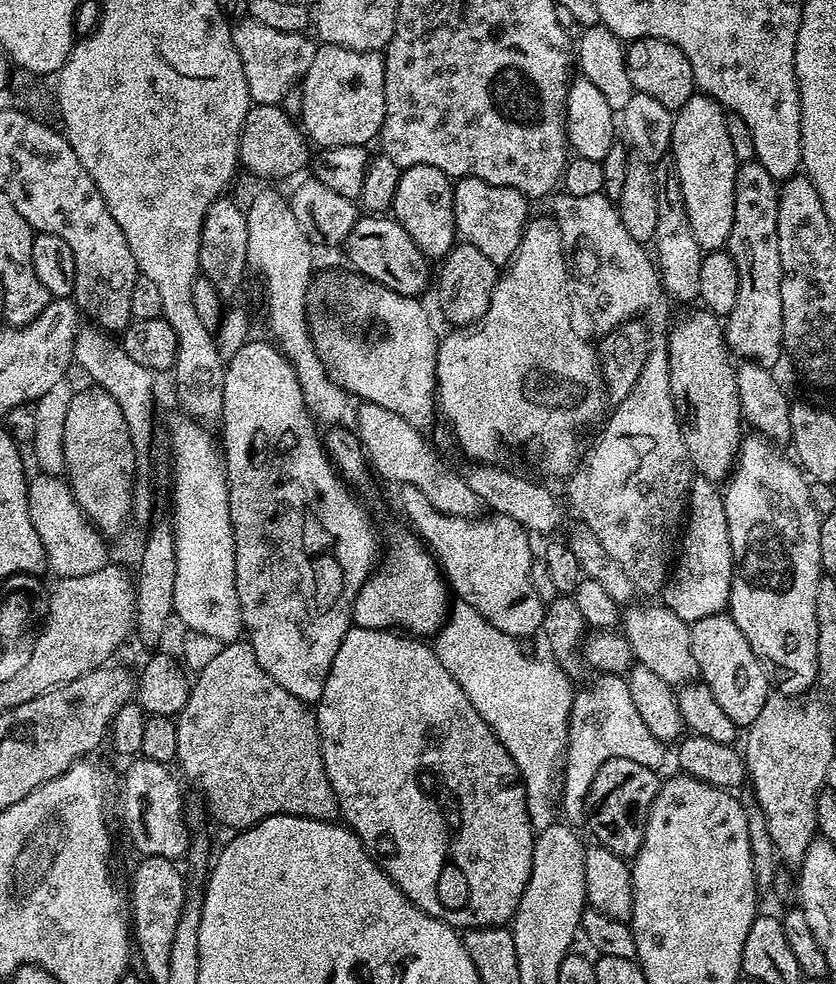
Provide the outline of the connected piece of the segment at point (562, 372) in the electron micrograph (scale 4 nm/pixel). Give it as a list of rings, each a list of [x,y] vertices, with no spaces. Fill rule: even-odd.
[[[544,216],[529,219],[524,226],[524,233],[516,247],[516,253],[510,263],[499,273],[494,290],[490,294],[490,306],[481,320],[471,326],[460,326],[448,337],[441,339],[436,346],[436,402],[441,417],[448,419],[452,427],[452,436],[456,444],[472,459],[472,462],[492,462],[500,452],[500,447],[505,444],[508,448],[529,448],[534,455],[540,456],[544,468],[553,472],[556,476],[568,476],[576,459],[580,456],[580,435],[584,432],[587,424],[592,424],[600,415],[603,417],[604,396],[606,400],[606,381],[600,375],[600,358],[595,347],[592,348],[576,333],[572,325],[572,308],[574,309],[574,296],[570,291],[568,268],[564,264],[564,251],[562,250],[562,238],[556,225],[555,219]]]

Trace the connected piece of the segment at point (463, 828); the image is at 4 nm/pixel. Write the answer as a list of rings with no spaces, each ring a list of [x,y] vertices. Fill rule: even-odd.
[[[353,626],[342,638],[342,646],[335,649],[330,674],[324,679],[322,698],[314,705],[314,715],[326,778],[336,795],[336,806],[343,823],[356,833],[364,849],[372,855],[372,861],[395,882],[398,890],[402,890],[402,894],[406,894],[406,898],[410,898],[410,902],[414,902],[414,906],[418,906],[426,914],[444,920],[457,930],[507,925],[516,914],[516,907],[530,878],[534,839],[524,780],[514,758],[510,758],[506,746],[502,746],[502,742],[491,726],[480,717],[478,710],[470,706],[470,698],[466,698],[462,686],[454,682],[450,670],[442,666],[431,643],[420,638],[405,638],[392,630]]]

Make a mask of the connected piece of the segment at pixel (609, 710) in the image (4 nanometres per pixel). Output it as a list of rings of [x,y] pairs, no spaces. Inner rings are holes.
[[[600,674],[596,676],[593,688],[584,688],[572,698],[572,713],[568,719],[568,755],[564,758],[562,773],[562,816],[569,825],[580,826],[585,823],[588,810],[588,791],[594,782],[594,774],[598,774],[598,766],[602,762],[610,762],[610,758],[630,758],[630,762],[642,762],[642,766],[650,766],[657,770],[663,769],[665,741],[654,738],[646,722],[642,722],[642,714],[634,707],[630,699],[627,679],[623,675]]]

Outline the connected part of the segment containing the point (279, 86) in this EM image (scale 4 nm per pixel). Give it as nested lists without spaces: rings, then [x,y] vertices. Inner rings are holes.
[[[251,18],[237,19],[231,29],[234,50],[238,50],[253,104],[279,104],[288,90],[303,81],[310,62],[314,62],[317,45],[311,39],[308,41],[304,32],[274,30]]]

